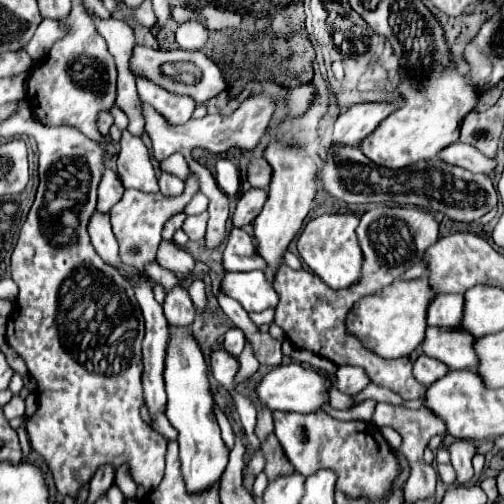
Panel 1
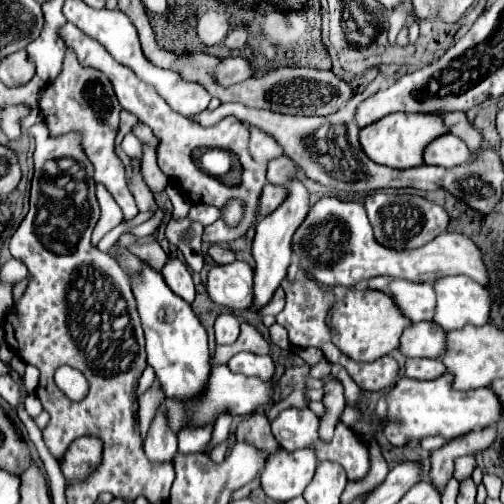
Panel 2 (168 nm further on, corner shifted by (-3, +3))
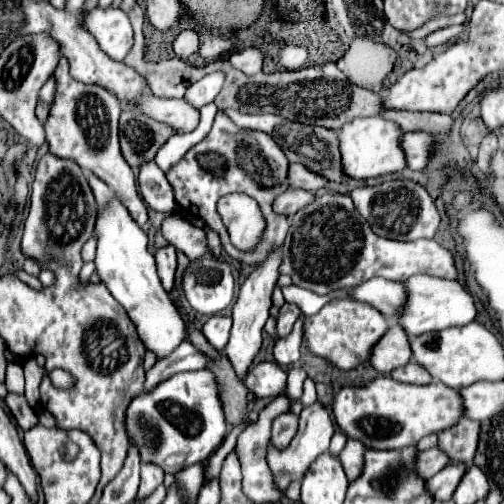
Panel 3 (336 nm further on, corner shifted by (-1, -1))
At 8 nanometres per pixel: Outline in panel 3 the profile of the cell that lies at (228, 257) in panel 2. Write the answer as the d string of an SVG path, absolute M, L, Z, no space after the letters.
M168 215L162 221L162 235L176 249L186 253L188 259L200 259L206 255L206 235L202 229L188 223L184 217Z

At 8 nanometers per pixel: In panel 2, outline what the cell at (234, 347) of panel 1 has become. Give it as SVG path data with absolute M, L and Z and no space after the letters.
M224 313L216 319L214 323L214 331L216 331L216 343L224 345L224 343L234 343L240 335L240 319L232 313Z

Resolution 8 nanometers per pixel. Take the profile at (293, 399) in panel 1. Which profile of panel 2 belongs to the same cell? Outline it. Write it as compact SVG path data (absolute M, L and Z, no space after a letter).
M216 365L216 367L212 367L206 391L198 403L178 403L178 401L166 399L164 407L166 407L166 415L168 415L168 423L170 423L172 431L178 433L184 425L206 425L206 423L216 421L218 413L224 409L230 411L232 415L248 415L258 409L268 409L274 391L276 391L274 381L264 385L256 377L244 377L244 375L232 373L226 365Z

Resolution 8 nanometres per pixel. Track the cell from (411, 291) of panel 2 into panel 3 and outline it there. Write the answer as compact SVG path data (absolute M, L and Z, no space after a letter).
M372 277L370 281L364 281L362 285L350 289L348 293L352 299L376 307L388 319L396 317L398 309L406 299L406 289L402 283L386 281L382 277Z

